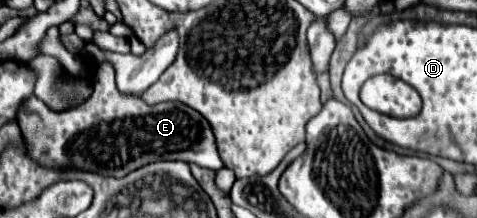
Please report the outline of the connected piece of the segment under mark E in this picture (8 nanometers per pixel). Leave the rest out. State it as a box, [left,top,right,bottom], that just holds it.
[17,61,223,177]

